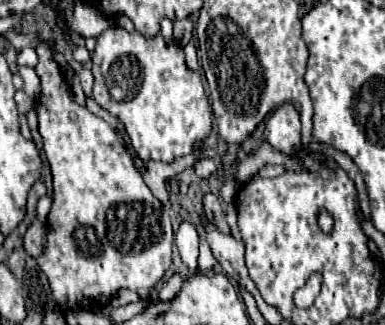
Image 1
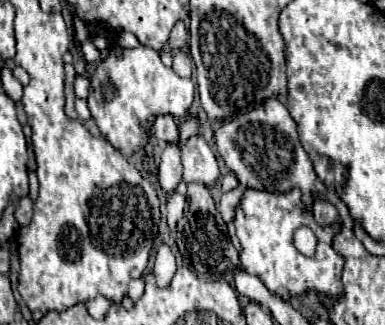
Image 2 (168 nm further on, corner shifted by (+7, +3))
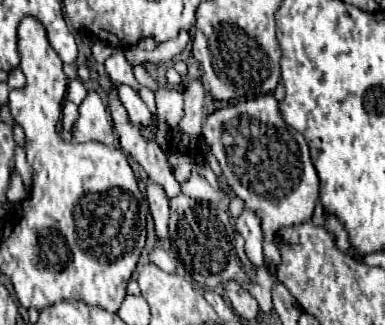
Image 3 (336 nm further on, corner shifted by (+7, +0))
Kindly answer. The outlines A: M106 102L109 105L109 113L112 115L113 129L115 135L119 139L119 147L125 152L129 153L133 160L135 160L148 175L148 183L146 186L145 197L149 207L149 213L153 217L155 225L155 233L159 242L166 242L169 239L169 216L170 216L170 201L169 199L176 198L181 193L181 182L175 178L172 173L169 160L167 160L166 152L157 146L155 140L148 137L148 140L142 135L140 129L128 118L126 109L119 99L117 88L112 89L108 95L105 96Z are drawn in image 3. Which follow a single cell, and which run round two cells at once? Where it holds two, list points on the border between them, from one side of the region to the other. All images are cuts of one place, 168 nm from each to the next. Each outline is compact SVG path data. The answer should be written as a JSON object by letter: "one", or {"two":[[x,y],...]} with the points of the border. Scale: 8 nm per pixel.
{"A":{"two":[[148,181],[151,180],[159,183],[169,198]]}}

